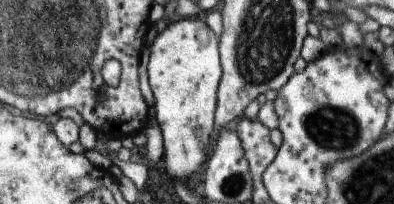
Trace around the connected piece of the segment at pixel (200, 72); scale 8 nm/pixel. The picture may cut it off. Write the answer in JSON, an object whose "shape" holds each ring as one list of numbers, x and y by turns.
{"shape":[[198,16,188,17,169,26,161,26,151,44,148,65,151,89,156,99,154,107,164,136,165,169,171,181,179,180,184,186,189,184,187,178,191,178,191,174,195,174,207,162,211,134,215,131,215,90,218,90,217,82,221,81,222,75,221,58,217,58,215,32,204,21,197,19]]}

